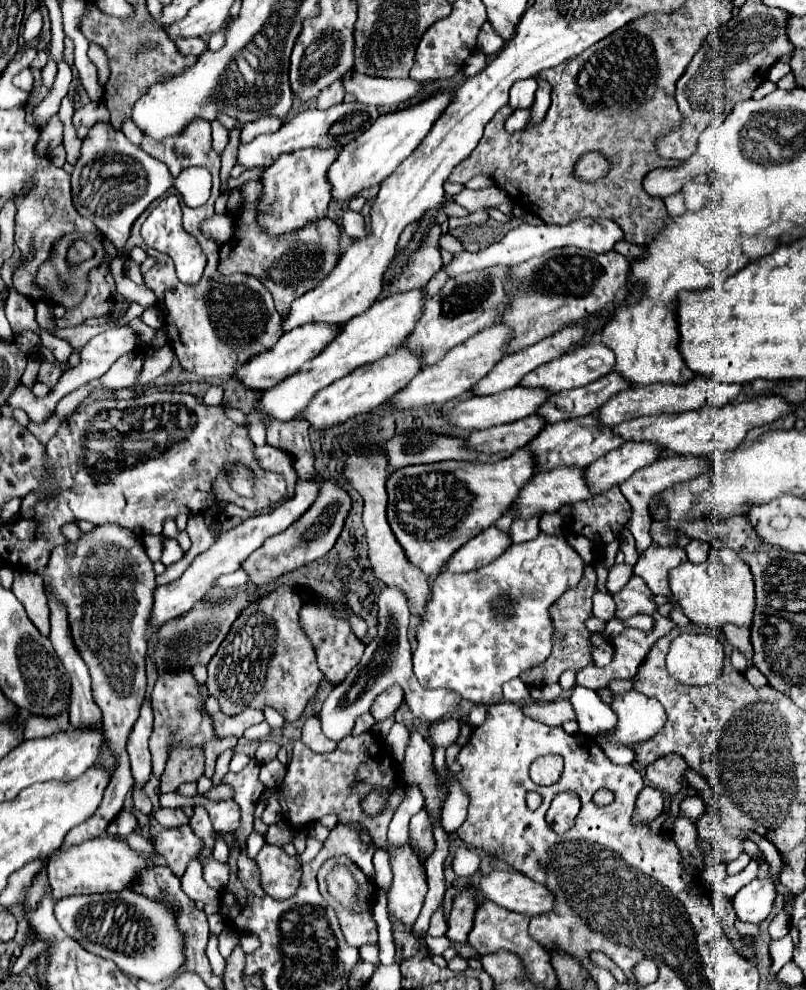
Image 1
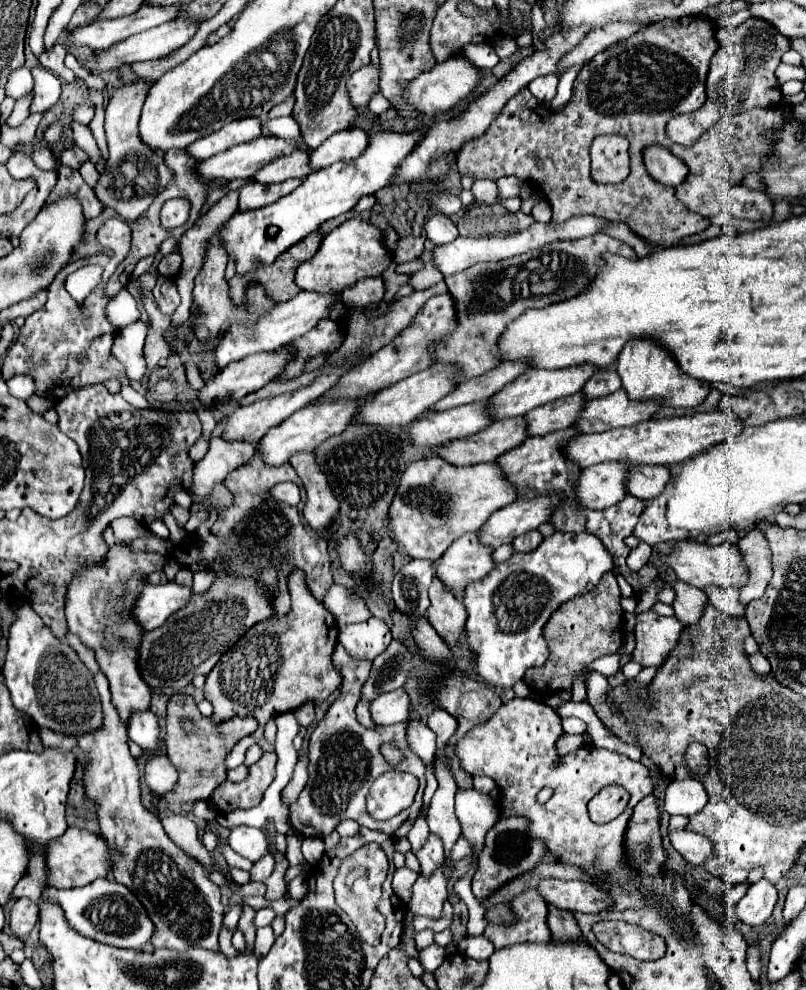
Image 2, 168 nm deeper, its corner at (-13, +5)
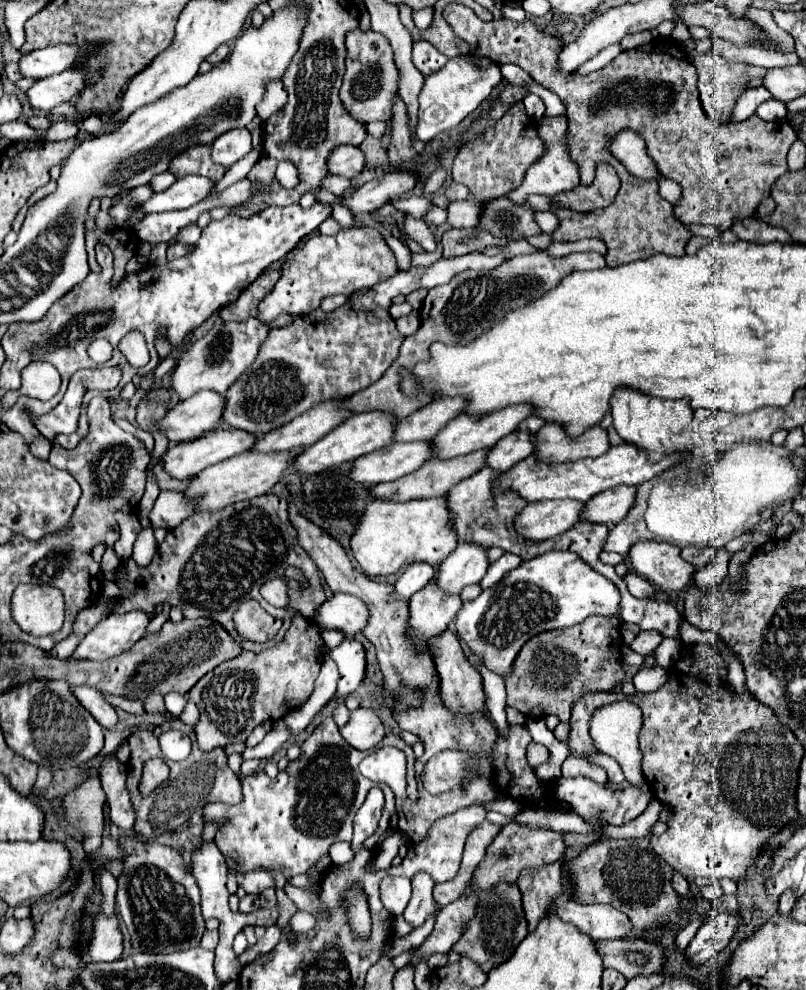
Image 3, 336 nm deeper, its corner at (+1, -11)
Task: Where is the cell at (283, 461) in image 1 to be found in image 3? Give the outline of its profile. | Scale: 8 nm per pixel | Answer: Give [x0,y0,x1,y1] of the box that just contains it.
[114,494,326,652]

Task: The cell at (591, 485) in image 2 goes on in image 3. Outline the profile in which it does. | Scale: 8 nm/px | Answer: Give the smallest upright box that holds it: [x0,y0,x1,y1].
[516,500,584,540]

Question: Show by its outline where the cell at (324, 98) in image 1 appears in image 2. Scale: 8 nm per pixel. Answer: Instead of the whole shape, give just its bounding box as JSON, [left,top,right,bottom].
[348,64,380,108]

